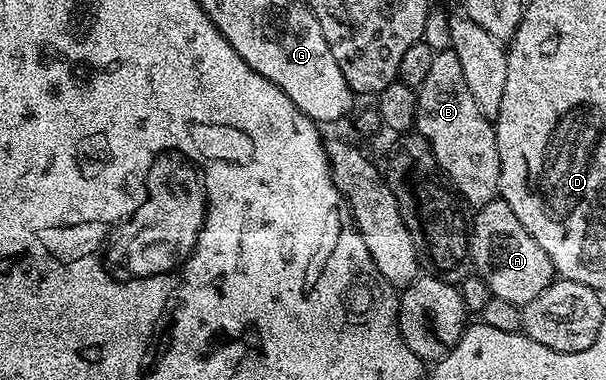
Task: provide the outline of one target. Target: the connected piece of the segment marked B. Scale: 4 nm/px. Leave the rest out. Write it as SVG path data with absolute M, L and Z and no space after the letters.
M450 47L435 52L432 64L428 66L428 75L424 75L417 90L416 129L430 145L438 166L446 174L446 180L454 186L459 198L467 206L477 207L495 200L499 196L500 151L494 126L476 107L476 102L468 91L460 59Z

